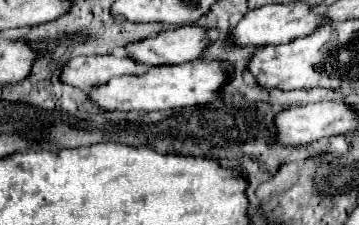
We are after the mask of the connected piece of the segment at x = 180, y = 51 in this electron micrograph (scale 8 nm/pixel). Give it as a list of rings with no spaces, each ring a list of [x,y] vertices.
[[[197,25],[175,27],[127,45],[127,55],[145,67],[189,63],[199,59],[201,51],[207,47],[207,43],[203,43],[205,33],[207,31]]]

